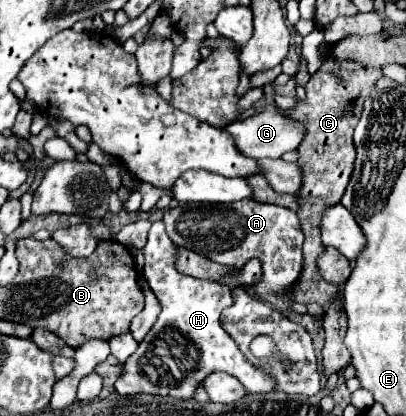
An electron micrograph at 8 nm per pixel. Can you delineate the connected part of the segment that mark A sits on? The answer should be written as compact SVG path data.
M236 201L230 205L216 205L216 203L194 203L194 205L176 205L172 209L166 209L162 217L166 225L166 233L172 239L174 245L192 249L220 265L228 267L238 267L242 269L246 261L258 259L262 263L262 277L258 285L254 285L254 295L272 303L276 311L280 313L292 313L292 297L288 295L292 291L292 285L298 281L302 267L304 267L304 255L302 255L302 243L304 243L304 233L302 227L298 225L298 217L292 209L278 207L278 205L268 205L268 203L258 203L258 201Z

